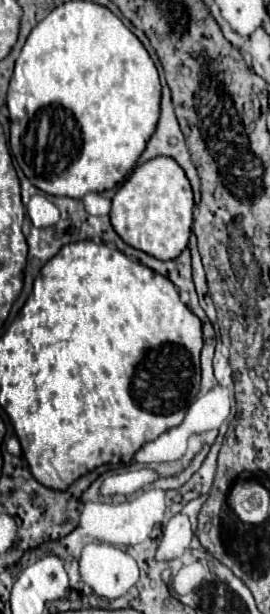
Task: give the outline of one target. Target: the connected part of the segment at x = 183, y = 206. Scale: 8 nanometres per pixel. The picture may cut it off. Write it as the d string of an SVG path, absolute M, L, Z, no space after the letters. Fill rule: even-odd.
M155 157L137 167L111 201L111 225L133 249L169 261L187 247L193 223L193 191L185 171L171 157Z

